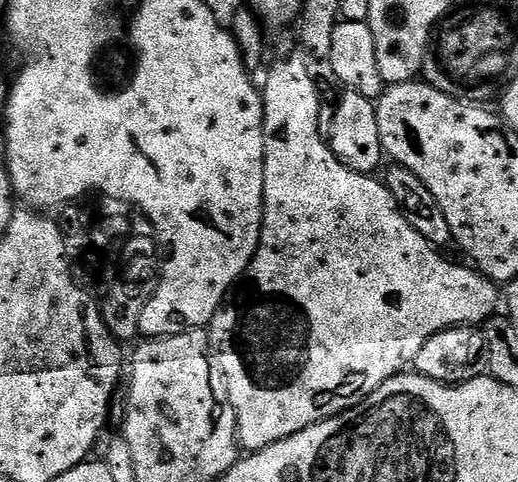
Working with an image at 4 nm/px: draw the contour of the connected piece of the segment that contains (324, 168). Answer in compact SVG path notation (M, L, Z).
M302 53L291 54L288 58L283 58L271 71L267 74L267 83L262 83L261 93L263 96L263 135L265 136L265 192L263 193L263 236L260 241L257 252L253 256L250 266L247 268L245 275L245 283L247 282L247 291L240 296L239 299L228 301L223 309L215 315L209 327L209 337L213 347L214 357L217 359L218 369L221 371L221 377L227 388L227 395L235 409L235 419L239 424L239 445L244 451L254 452L263 450L269 444L277 444L281 440L285 440L289 436L293 436L297 432L301 432L305 428L309 428L313 424L323 422L326 418L332 418L338 414L343 414L346 410L351 410L359 403L366 400L371 393L377 388L381 388L381 384L385 384L385 380L389 380L393 376L404 373L414 363L417 352L421 352L421 348L425 348L425 344L437 332L449 329L450 326L466 326L468 324L483 324L488 321L496 313L495 310L501 306L501 290L496 283L490 278L479 273L478 270L470 265L458 266L455 262L450 262L447 258L442 258L440 251L431 245L429 240L425 240L425 236L421 236L421 232L417 232L417 228L413 228L413 224L409 224L409 220L403 215L400 210L397 200L388 192L386 185L382 181L378 182L378 177L369 174L358 174L353 172L345 163L343 163L332 152L328 139L323 138L321 129L318 127L318 117L325 108L325 102L319 99L319 86L315 83L315 78L311 75L312 67L309 65L308 59Z

